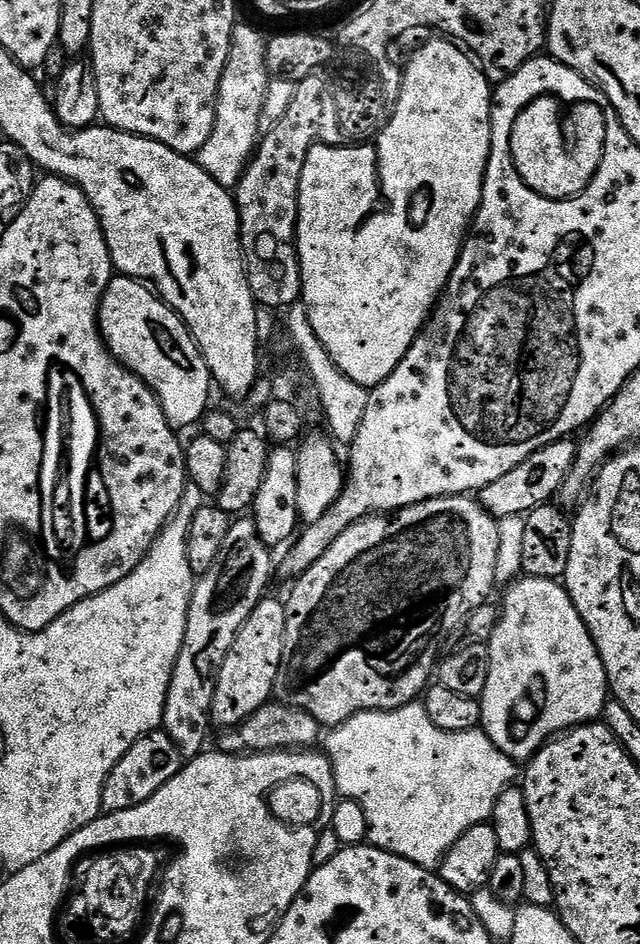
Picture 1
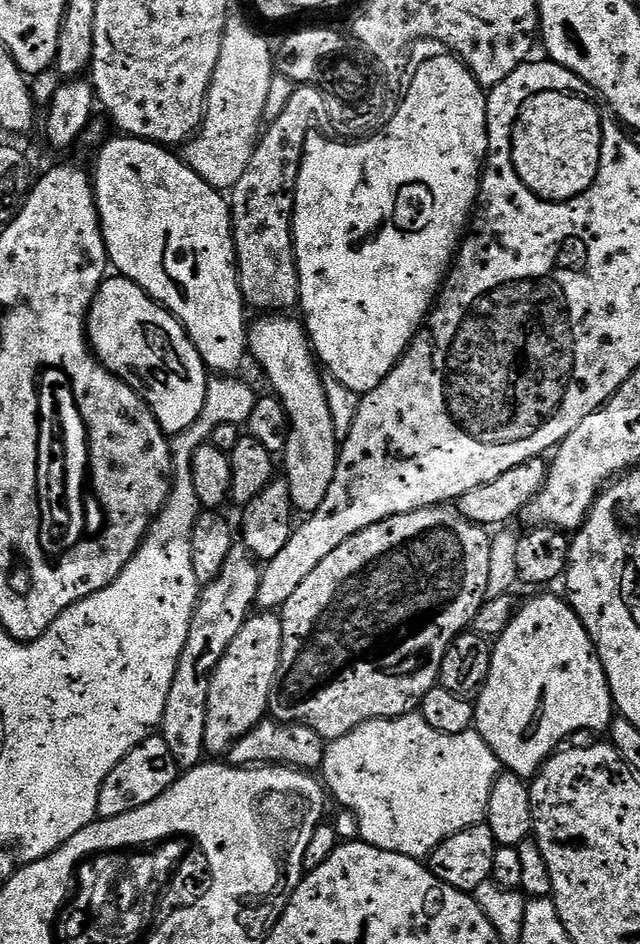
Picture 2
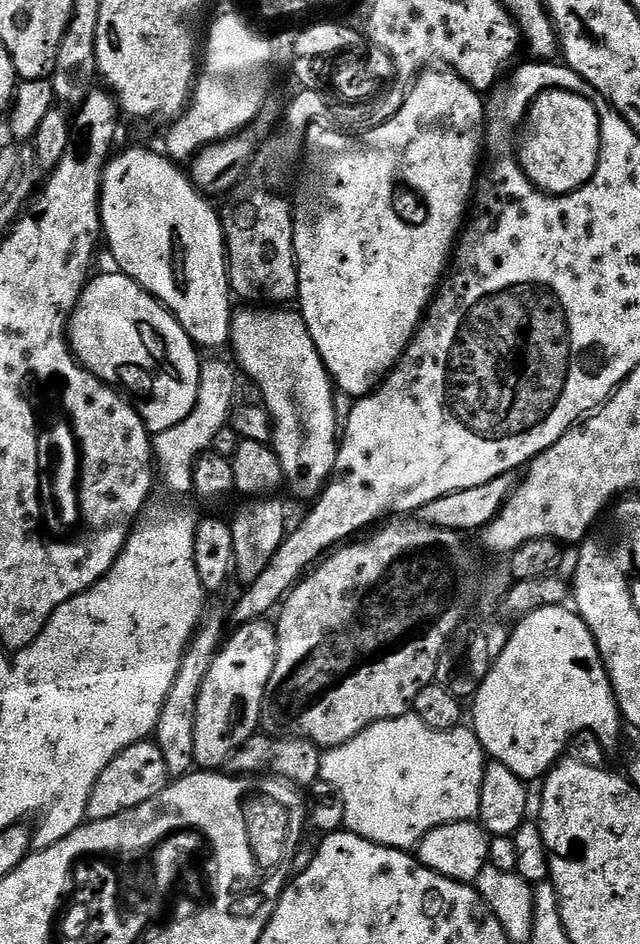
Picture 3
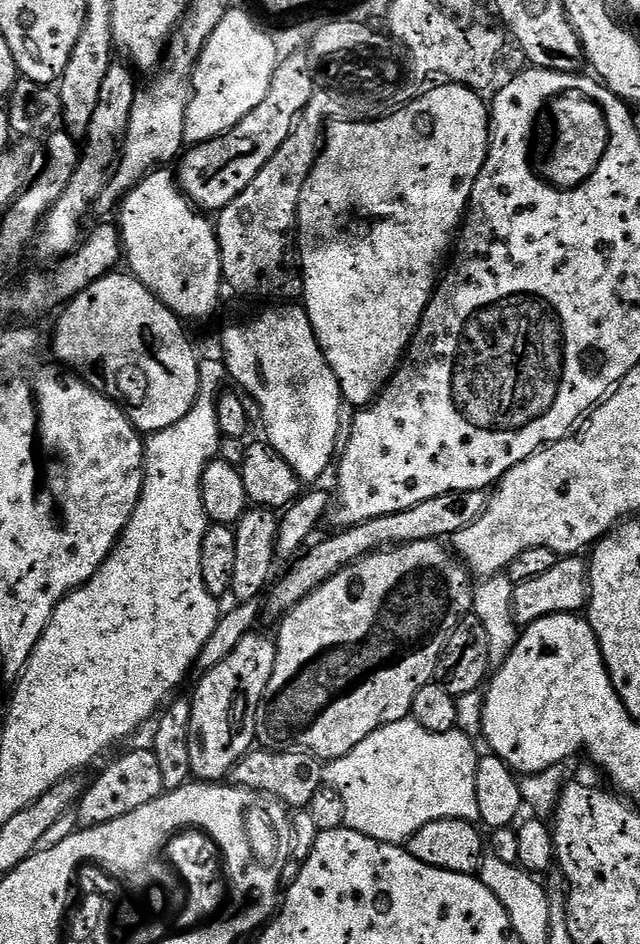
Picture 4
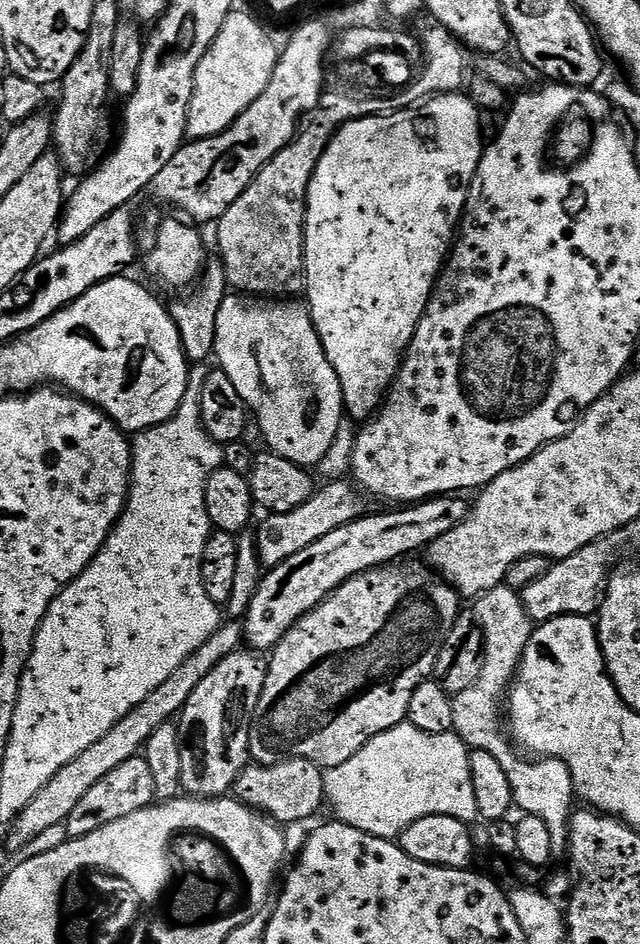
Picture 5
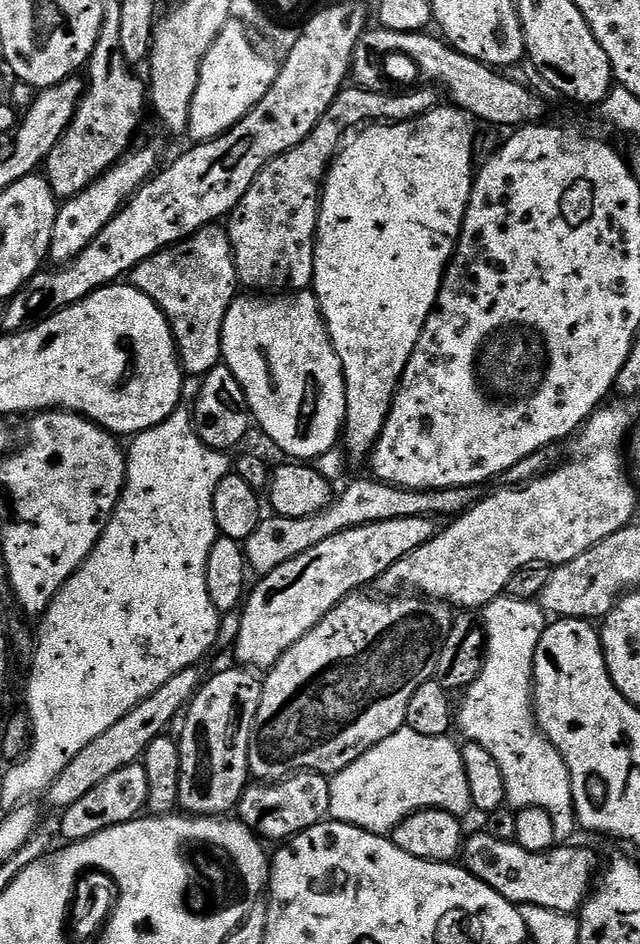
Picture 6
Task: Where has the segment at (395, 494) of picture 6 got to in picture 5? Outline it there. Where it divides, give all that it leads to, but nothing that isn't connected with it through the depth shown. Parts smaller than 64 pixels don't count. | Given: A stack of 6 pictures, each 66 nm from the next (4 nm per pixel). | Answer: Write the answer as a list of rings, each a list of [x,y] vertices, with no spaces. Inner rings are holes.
[[[345,478],[326,485],[324,492],[313,491],[311,498],[298,506],[298,510],[286,514],[274,512],[265,515],[260,530],[256,530],[254,534],[261,565],[268,570],[274,569],[286,562],[286,558],[294,558],[294,554],[306,550],[306,546],[314,546],[314,542],[326,538],[330,530],[338,530],[338,526],[346,526],[359,516],[365,515],[363,499],[365,497],[361,489],[351,479]]]

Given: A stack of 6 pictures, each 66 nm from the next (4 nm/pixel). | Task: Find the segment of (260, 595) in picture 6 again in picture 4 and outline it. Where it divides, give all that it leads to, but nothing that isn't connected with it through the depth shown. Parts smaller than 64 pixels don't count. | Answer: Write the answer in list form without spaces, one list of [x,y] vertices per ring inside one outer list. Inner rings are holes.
[[[484,490],[438,494],[438,498],[430,498],[413,508],[355,524],[352,528],[337,531],[332,534],[336,536],[322,541],[321,544],[313,543],[303,555],[293,559],[287,565],[288,573],[280,581],[277,579],[271,585],[272,597],[269,598],[268,604],[266,600],[267,611],[269,608],[272,612],[280,612],[279,614],[287,613],[289,608],[302,602],[314,589],[322,586],[334,574],[338,574],[347,564],[369,556],[371,552],[383,549],[385,546],[422,542],[423,540],[443,541],[453,536],[458,530],[466,530],[466,526],[473,524],[484,513],[488,505],[488,497],[489,493]]]

